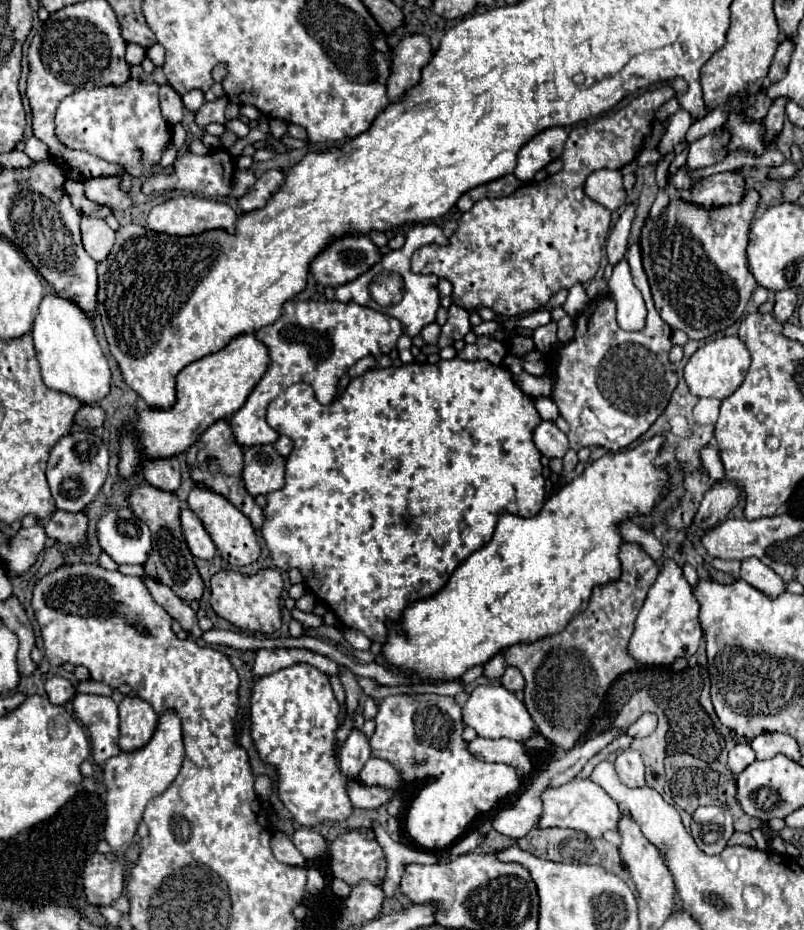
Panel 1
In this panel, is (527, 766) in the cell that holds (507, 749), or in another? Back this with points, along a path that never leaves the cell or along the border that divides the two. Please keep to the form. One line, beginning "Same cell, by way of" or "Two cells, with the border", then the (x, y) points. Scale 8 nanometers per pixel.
Same cell, by way of (517, 756)

